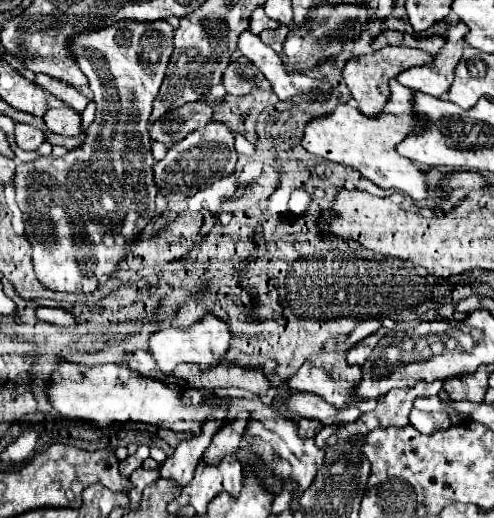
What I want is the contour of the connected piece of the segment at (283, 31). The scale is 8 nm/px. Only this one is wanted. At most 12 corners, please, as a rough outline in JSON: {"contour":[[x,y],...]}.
{"contour":[[289,27],[265,29],[259,35],[265,45],[281,53]]}

